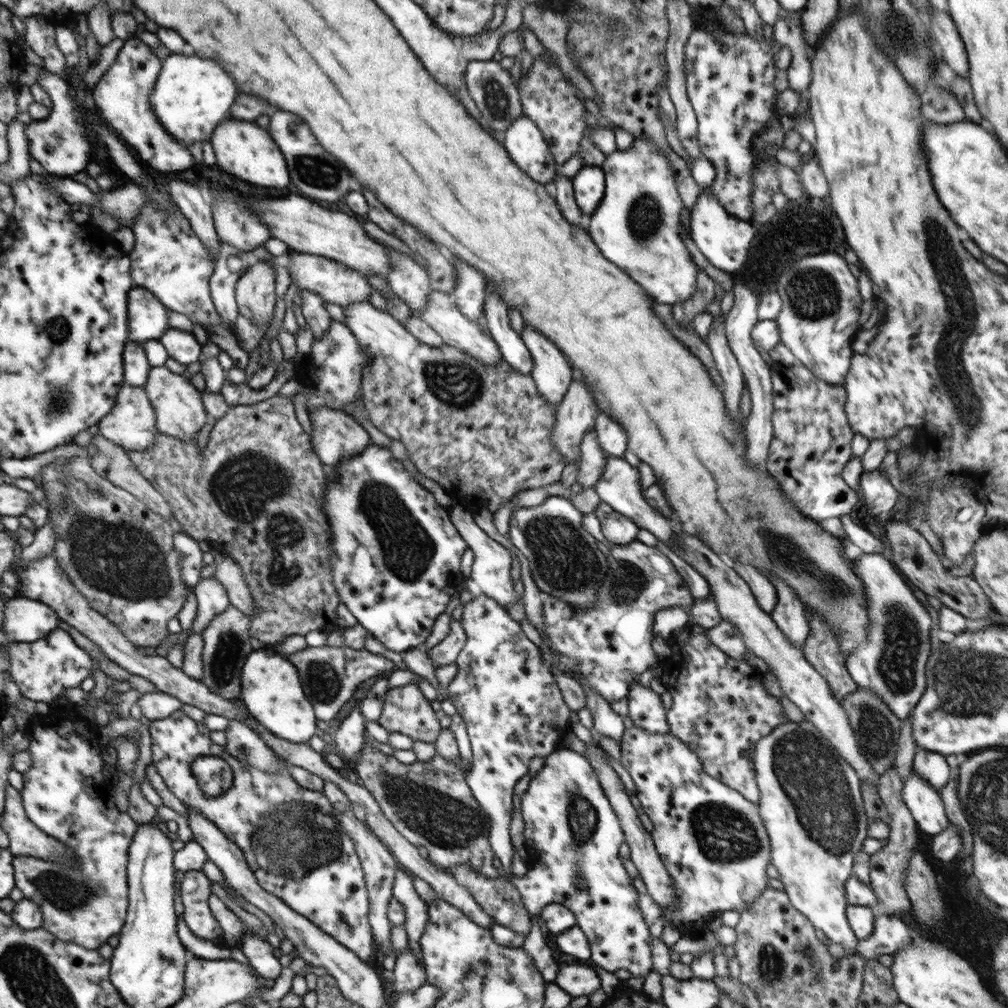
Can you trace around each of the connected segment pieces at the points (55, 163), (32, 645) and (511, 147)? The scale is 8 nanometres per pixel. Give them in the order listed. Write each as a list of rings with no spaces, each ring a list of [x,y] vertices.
[[[39,65],[39,67],[41,67],[42,70],[37,77],[37,83],[48,93],[48,96],[53,102],[53,109],[46,120],[35,121],[33,126],[31,126],[31,130],[34,130],[34,132],[40,134],[40,136],[34,136],[30,130],[27,130],[26,136],[29,142],[29,151],[32,154],[32,158],[39,161],[44,167],[44,173],[55,175],[56,177],[71,178],[78,172],[82,172],[90,162],[94,162],[94,150],[92,150],[92,144],[88,142],[88,138],[86,138],[86,136],[80,136],[80,134],[84,134],[86,130],[84,130],[80,118],[74,118],[78,112],[74,110],[74,100],[68,96],[68,84],[62,84],[62,78],[56,73],[48,72],[42,65]]]
[[[58,628],[51,634],[34,642],[16,642],[9,645],[10,676],[17,684],[22,696],[36,702],[53,704],[56,698],[63,696],[66,688],[80,687],[80,684],[92,674],[92,658],[88,652],[76,646],[66,630]]]
[[[522,114],[501,134],[509,157],[531,179],[543,185],[553,181],[558,164],[536,123]]]

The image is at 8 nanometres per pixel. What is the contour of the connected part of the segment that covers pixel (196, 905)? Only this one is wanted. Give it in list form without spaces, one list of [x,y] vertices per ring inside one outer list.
[[[198,870],[186,872],[184,880],[180,883],[180,901],[184,904],[183,920],[194,936],[218,944],[216,936],[222,936],[222,928],[218,926],[216,918],[208,908],[208,896],[210,896],[210,880],[206,878],[204,872]]]

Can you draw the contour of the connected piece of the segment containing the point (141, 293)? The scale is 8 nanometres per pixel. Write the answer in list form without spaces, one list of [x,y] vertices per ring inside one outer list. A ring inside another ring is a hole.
[[[133,287],[129,297],[130,340],[144,342],[160,339],[170,328],[166,305],[144,287]]]

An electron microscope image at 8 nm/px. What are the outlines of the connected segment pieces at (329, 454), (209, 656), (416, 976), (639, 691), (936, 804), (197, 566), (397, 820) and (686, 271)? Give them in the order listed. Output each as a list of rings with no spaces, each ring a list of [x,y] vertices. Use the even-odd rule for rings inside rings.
[[[316,408],[309,417],[311,445],[326,468],[334,468],[340,462],[362,454],[372,444],[368,432],[343,410]]]
[[[234,606],[215,616],[215,619],[201,631],[203,638],[202,682],[210,692],[224,700],[241,698],[241,674],[246,657],[253,651],[249,635],[250,617]]]
[[[410,947],[398,955],[393,974],[392,986],[397,993],[416,990],[427,982],[427,972],[414,956]]]
[[[633,680],[628,693],[629,717],[635,726],[640,726],[652,734],[670,731],[664,705],[660,695],[650,687],[644,687],[639,680]]]
[[[915,770],[903,783],[903,801],[920,832],[933,836],[950,828],[939,791]]]
[[[180,532],[175,535],[176,549],[182,555],[182,576],[184,583],[195,587],[202,578],[200,571],[202,570],[202,550],[199,542],[193,540],[186,533]]]
[[[366,740],[361,750],[363,755],[358,763],[351,763],[353,771],[360,777],[366,790],[369,790],[376,799],[384,816],[410,844],[415,847],[423,846],[428,853],[427,858],[442,870],[452,872],[454,866],[467,864],[488,879],[500,876],[492,865],[495,852],[488,840],[490,819],[480,808],[480,803],[472,796],[472,791],[467,785],[466,772],[455,762],[435,755],[429,761],[417,760],[406,765],[400,763],[393,755],[386,755],[373,747],[368,747]]]
[[[642,132],[640,137],[635,137],[630,148],[617,149],[605,156],[600,167],[605,174],[605,192],[598,208],[588,218],[587,228],[592,240],[598,244],[604,258],[622,268],[655,302],[672,306],[684,302],[695,293],[700,268],[680,238],[680,210],[684,206],[668,164],[667,152],[643,136]]]

